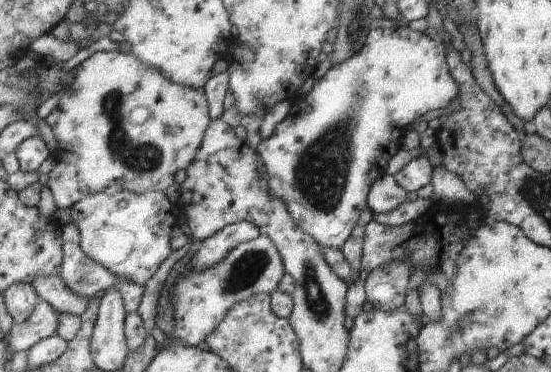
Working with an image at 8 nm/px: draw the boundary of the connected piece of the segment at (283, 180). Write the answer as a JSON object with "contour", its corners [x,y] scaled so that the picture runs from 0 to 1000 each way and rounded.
{"contour":[[[681,48],[672,62],[661,126],[632,164],[613,180],[606,175],[563,250],[537,261],[526,309],[501,341],[494,368],[474,371],[465,403],[486,460],[481,508],[521,554],[537,610],[583,661],[621,672],[644,621],[657,567],[670,556],[675,497],[704,460],[704,433],[730,403],[726,379],[737,341],[789,293],[809,293],[831,258],[833,223],[820,207],[811,132],[799,105],[744,78],[735,56]]]}

